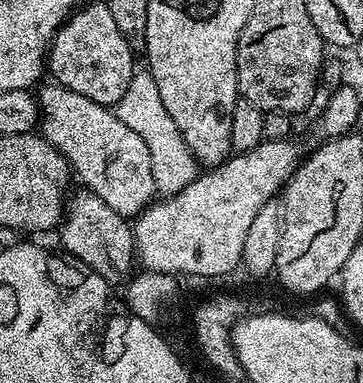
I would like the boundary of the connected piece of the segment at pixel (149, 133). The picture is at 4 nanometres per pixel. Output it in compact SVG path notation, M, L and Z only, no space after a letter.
M147 72L133 74L126 88L126 96L118 100L114 109L118 120L122 120L126 128L138 132L138 136L142 136L142 140L146 140L146 146L150 148L150 162L154 168L157 195L172 198L182 192L186 184L194 181L198 173L196 157L190 152L174 120L170 120L170 112L166 112L162 96L158 96L158 84L154 84L151 74Z

